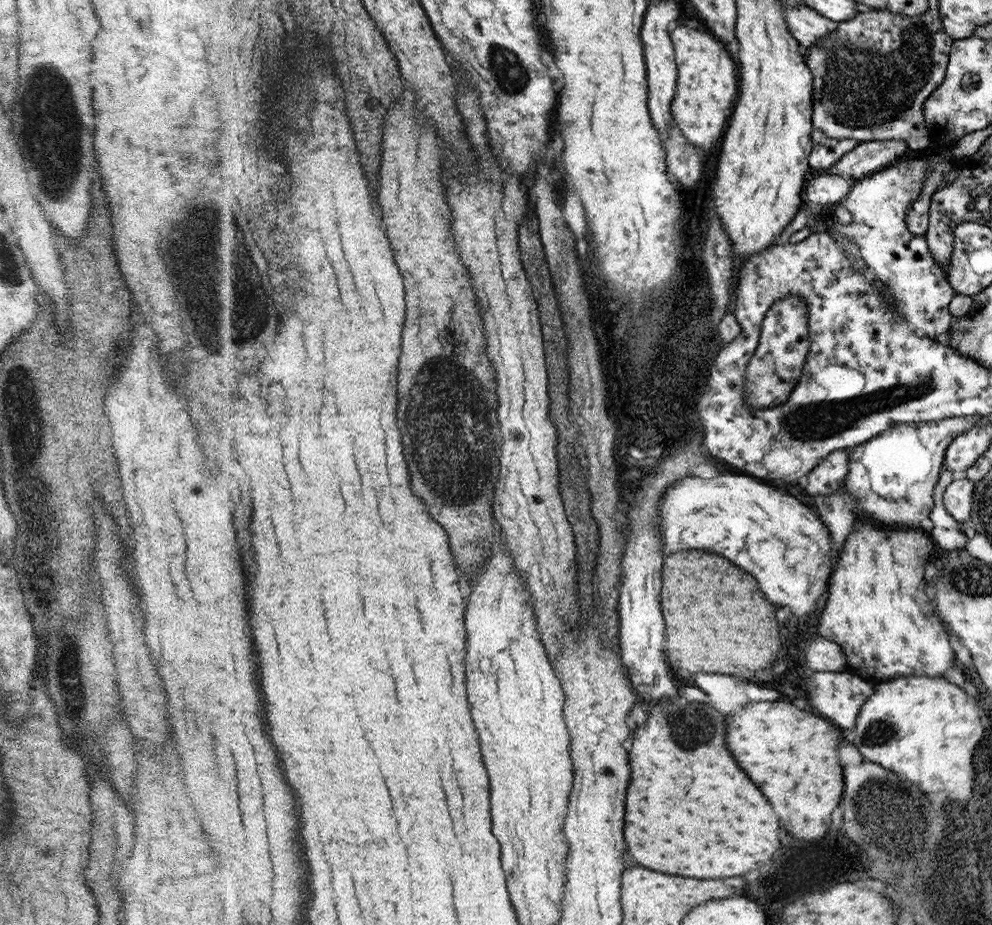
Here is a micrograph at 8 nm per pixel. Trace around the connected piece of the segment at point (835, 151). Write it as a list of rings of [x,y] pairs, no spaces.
[[[817,128],[811,132],[812,151],[808,156],[808,163],[817,172],[828,170],[838,164],[842,156],[846,156],[850,151],[857,148],[860,141],[857,139],[828,138]]]

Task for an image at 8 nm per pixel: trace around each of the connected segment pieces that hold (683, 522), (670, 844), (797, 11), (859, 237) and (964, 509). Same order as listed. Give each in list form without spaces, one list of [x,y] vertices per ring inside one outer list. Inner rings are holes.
[[[724,474],[718,478],[682,478],[682,482],[666,489],[661,502],[661,550],[664,550],[664,560],[678,550],[712,550],[730,558],[730,562],[738,562],[748,574],[754,574],[758,582],[762,582],[762,590],[776,606],[790,606],[790,610],[810,622],[814,618],[812,612],[822,608],[822,602],[828,593],[828,586],[834,564],[830,552],[830,534],[820,518],[804,506],[800,500],[780,494],[778,490],[756,482],[750,476],[734,476]]]
[[[683,696],[672,699],[666,704],[668,706],[660,706],[658,712],[646,720],[646,724],[643,723],[634,731],[632,750],[629,752],[630,762],[634,762],[634,782],[630,782],[630,814],[626,814],[626,842],[630,842],[632,858],[642,866],[650,866],[650,870],[662,870],[664,874],[688,876],[688,878],[730,878],[730,876],[742,876],[742,874],[748,874],[752,870],[760,868],[780,848],[780,838],[778,838],[780,822],[778,822],[778,816],[774,814],[772,806],[762,796],[762,792],[738,768],[732,754],[726,750],[724,716],[718,710],[714,710],[710,704],[692,704]]]
[[[805,4],[799,6],[786,5],[786,18],[789,21],[790,30],[794,31],[794,36],[802,46],[810,49],[815,44],[832,34],[839,22],[830,20],[816,12],[813,8]]]
[[[918,158],[910,161],[899,162],[894,167],[887,167],[870,176],[860,179],[853,190],[846,195],[843,200],[844,207],[852,216],[852,223],[845,225],[835,225],[834,230],[846,240],[850,240],[857,246],[861,258],[868,265],[870,273],[886,287],[897,300],[897,312],[905,315],[911,323],[912,328],[920,336],[937,338],[940,334],[948,332],[954,316],[950,314],[949,304],[956,292],[950,287],[947,280],[946,270],[935,263],[930,254],[925,235],[911,234],[906,228],[904,218],[908,210],[912,208],[912,203],[921,191],[924,180],[930,176],[928,161]]]
[[[959,475],[946,487],[943,503],[957,521],[971,518],[974,491],[975,482],[964,475]]]

